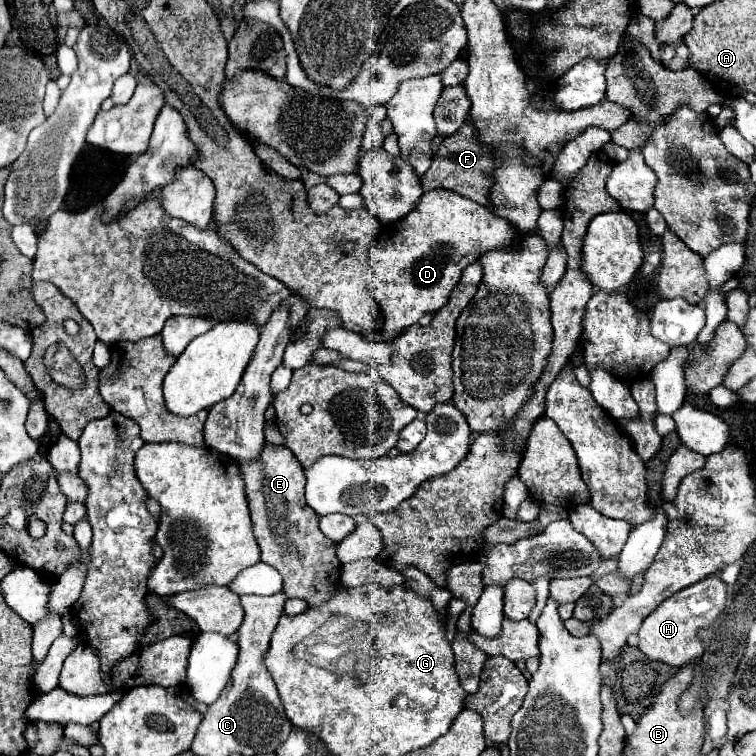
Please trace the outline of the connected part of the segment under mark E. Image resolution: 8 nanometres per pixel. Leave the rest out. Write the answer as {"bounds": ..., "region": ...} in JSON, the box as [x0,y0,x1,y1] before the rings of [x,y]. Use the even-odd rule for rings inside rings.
{"bounds":[240,445,340,607],"region":[[[264,445],[264,451],[256,461],[240,461],[240,473],[246,483],[252,531],[262,561],[282,575],[286,595],[306,599],[310,607],[330,599],[340,583],[336,543],[318,529],[318,515],[304,501],[306,479],[302,465],[288,447]]]}

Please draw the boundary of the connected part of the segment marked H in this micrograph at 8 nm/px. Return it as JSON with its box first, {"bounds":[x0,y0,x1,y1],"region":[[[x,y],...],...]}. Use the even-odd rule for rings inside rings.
{"bounds":[638,575,726,667],"region":[[[708,575],[706,579],[674,593],[658,609],[654,609],[638,631],[638,649],[652,661],[662,661],[672,667],[682,667],[692,659],[702,657],[702,641],[698,637],[700,629],[708,629],[716,617],[724,611],[726,585],[718,575]]]}

